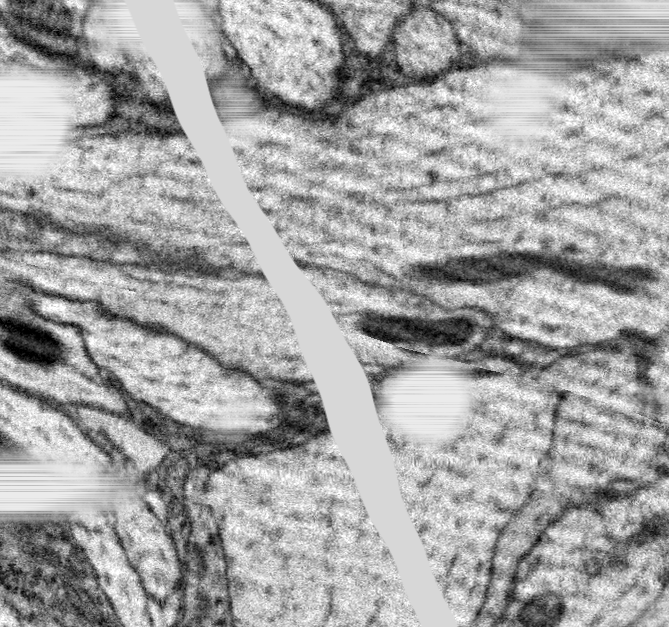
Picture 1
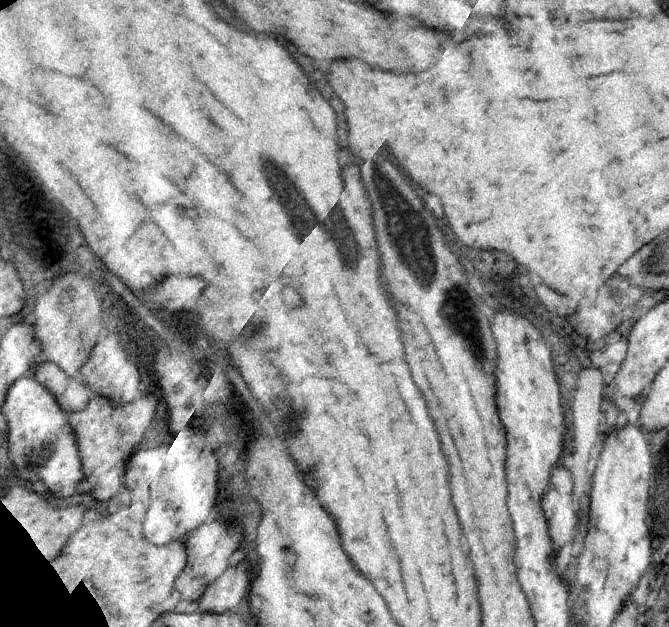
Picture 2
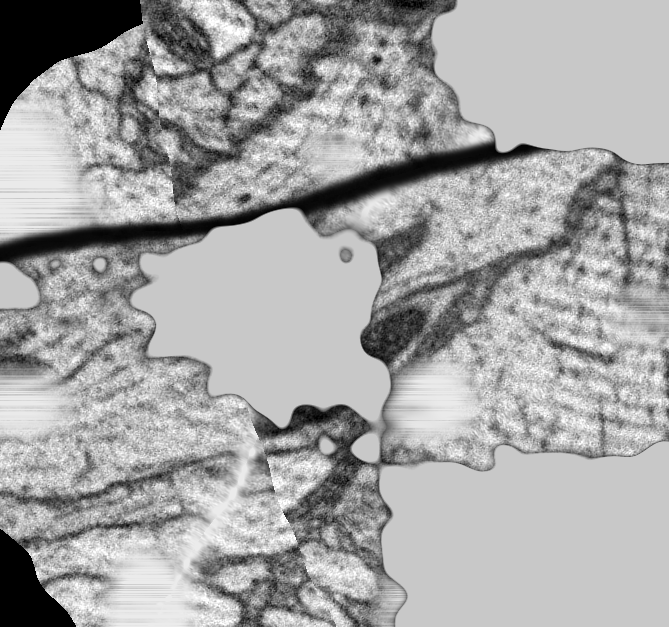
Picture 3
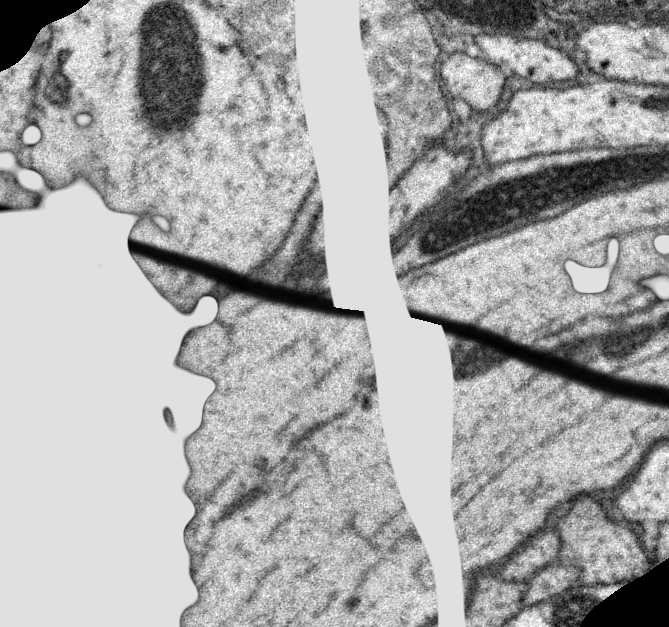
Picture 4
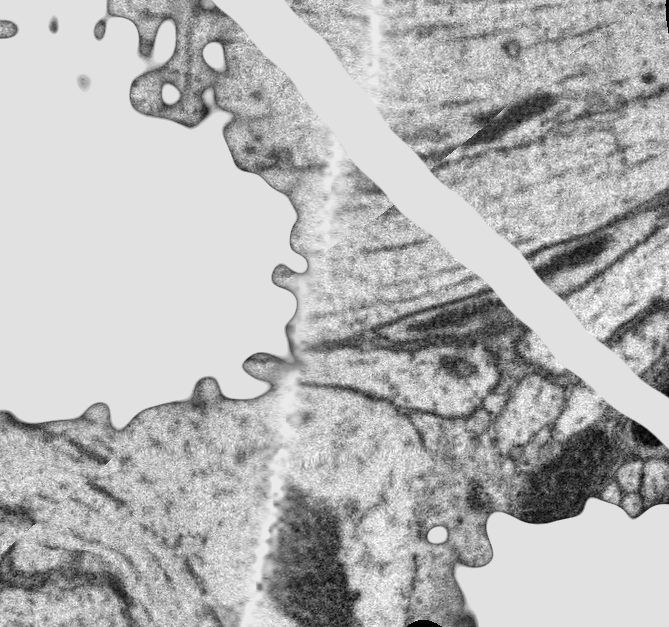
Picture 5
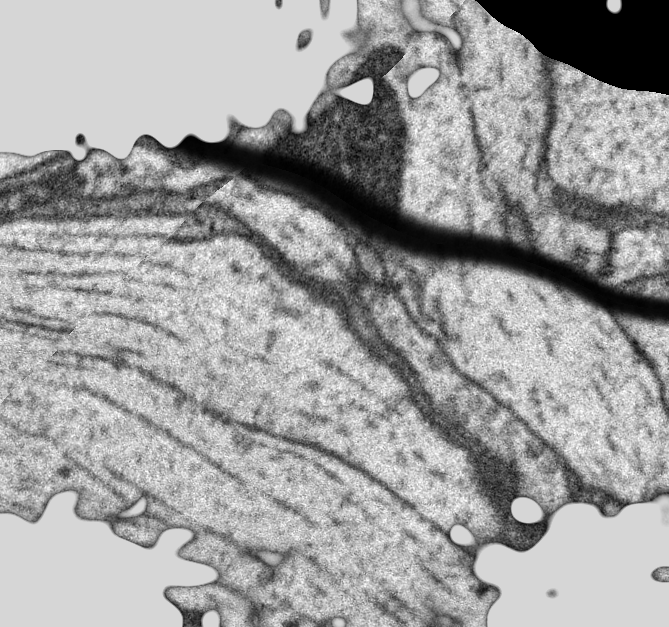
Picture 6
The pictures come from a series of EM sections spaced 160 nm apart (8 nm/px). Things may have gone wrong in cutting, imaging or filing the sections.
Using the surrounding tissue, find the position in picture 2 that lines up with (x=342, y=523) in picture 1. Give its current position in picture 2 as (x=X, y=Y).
(x=561, y=163)

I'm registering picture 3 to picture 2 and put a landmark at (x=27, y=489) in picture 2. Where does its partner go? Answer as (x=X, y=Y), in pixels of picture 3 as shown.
(x=149, y=24)

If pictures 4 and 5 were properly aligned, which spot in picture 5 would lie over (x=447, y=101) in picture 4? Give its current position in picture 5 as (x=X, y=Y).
(x=482, y=429)

